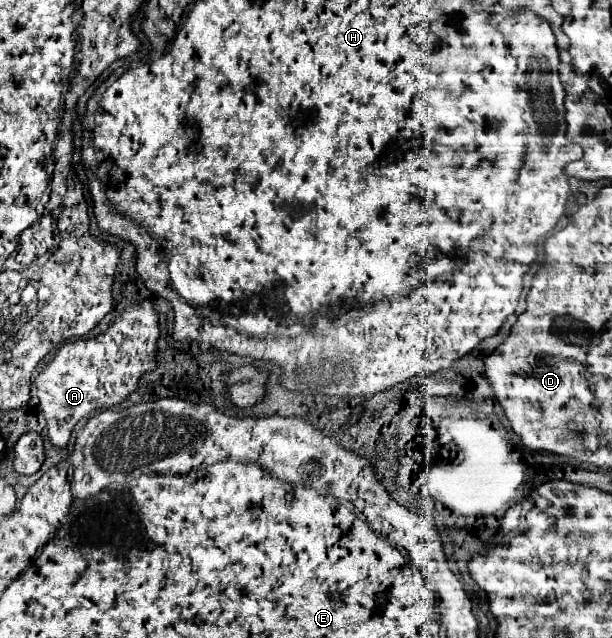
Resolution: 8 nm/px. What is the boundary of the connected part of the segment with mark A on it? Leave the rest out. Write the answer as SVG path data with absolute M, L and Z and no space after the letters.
M144 301L144 307L128 307L106 333L94 339L80 339L62 345L34 381L40 409L46 417L48 439L58 449L68 445L72 429L80 419L90 417L95 409L118 405L136 391L140 375L154 369L158 335L158 315L152 309L152 303Z

